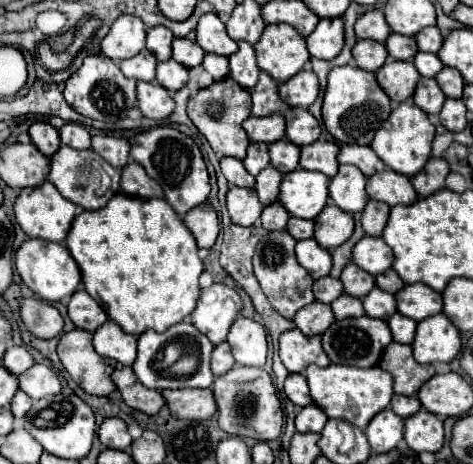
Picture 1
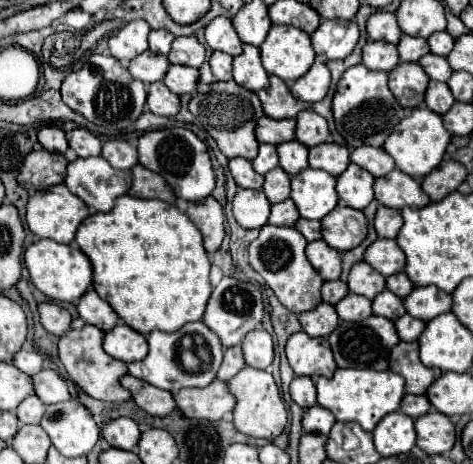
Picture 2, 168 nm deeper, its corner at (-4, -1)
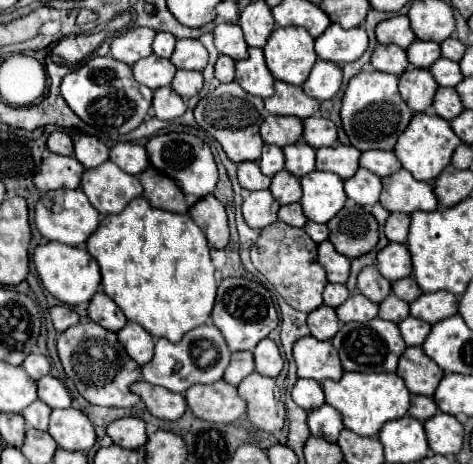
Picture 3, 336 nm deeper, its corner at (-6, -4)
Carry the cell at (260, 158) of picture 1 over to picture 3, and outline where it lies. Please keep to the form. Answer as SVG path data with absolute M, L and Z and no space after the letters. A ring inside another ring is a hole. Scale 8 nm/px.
M264 145L258 165L260 165L260 171L264 175L274 177L278 171L284 169L284 153L282 153L282 149L276 147L276 145Z

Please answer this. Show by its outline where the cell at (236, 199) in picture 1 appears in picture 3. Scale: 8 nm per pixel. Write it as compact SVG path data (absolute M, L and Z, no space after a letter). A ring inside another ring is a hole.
M270 191L250 193L242 203L242 215L252 229L262 229L264 225L274 223L278 219L278 209L280 205L276 203L276 199L272 199Z

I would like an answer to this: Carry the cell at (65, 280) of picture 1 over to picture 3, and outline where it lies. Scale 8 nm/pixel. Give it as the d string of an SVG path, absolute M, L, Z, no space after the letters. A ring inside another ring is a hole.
M56 241L42 243L34 249L34 265L44 289L66 305L78 305L90 301L100 287L98 263L84 247L70 247Z

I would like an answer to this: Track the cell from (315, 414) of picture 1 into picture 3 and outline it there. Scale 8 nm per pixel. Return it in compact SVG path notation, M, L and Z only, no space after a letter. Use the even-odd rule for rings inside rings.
M326 403L320 409L314 409L308 413L308 429L314 437L322 437L326 441L336 441L340 431L344 429L340 413L334 407L328 407Z

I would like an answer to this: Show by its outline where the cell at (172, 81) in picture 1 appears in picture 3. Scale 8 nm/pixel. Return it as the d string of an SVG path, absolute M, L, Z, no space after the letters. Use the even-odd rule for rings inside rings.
M176 71L172 79L172 89L182 97L190 99L202 89L202 73L200 71Z

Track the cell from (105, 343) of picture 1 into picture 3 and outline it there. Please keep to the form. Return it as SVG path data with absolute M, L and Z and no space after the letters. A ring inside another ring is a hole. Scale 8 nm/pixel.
M126 323L118 331L118 341L138 365L148 363L154 355L154 337L148 335L138 323Z

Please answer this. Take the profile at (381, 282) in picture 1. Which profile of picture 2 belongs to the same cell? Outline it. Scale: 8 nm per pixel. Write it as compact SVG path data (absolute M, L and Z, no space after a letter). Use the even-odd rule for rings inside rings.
M400 272L400 274L394 274L394 276L386 278L386 288L392 290L398 298L406 298L412 292L414 284L410 282L410 278L404 272Z

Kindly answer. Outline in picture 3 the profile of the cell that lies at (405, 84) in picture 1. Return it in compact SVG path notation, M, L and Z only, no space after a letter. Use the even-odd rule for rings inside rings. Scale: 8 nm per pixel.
M406 69L400 75L398 89L406 105L414 113L420 113L432 105L432 97L438 89L438 83L432 79L428 69Z

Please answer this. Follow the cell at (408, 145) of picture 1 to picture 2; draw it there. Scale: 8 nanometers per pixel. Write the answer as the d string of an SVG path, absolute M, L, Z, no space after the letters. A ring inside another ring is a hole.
M414 108L398 124L398 128L394 128L390 138L386 138L384 150L394 158L398 170L402 170L414 178L422 178L422 176L430 174L442 162L446 146L450 144L450 140L452 140L452 132L446 130L440 114L436 114L428 108Z

